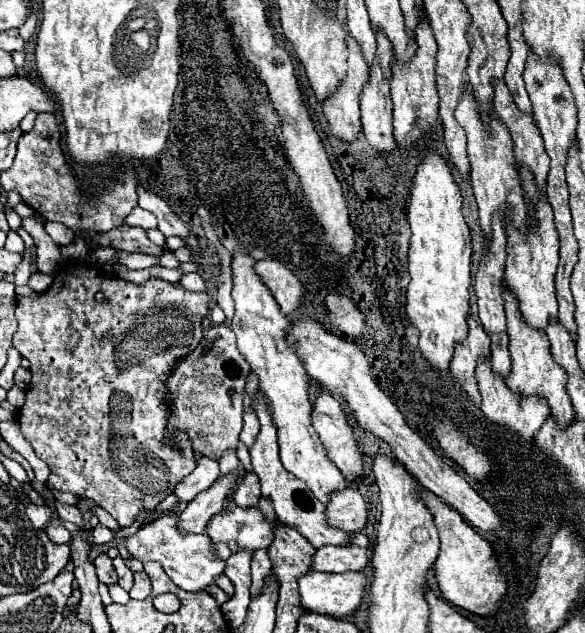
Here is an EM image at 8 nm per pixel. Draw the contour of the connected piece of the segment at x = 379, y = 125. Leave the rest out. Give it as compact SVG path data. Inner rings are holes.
M377 32L375 62L369 70L369 82L365 84L361 94L361 122L363 122L363 134L369 146L379 154L391 152L397 146L393 140L393 126L391 126L391 60L393 60L391 44L385 36L381 36L381 32Z

